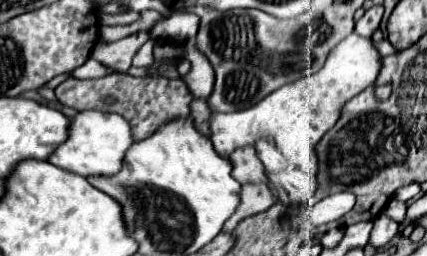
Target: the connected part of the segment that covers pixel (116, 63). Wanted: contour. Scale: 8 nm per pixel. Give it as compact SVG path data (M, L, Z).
M137 32L129 38L109 42L109 44L97 44L91 52L91 58L101 62L113 72L127 72L131 68L131 60L137 54L137 50L149 40L149 32Z

